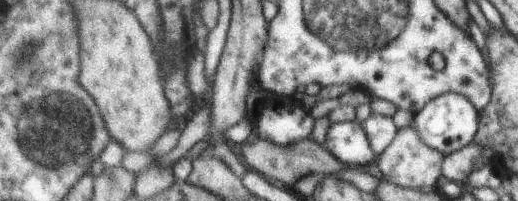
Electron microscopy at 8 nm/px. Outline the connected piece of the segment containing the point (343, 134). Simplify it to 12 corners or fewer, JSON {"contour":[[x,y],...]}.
{"contour":[[354,121],[331,123],[325,146],[348,167],[372,160]]}

